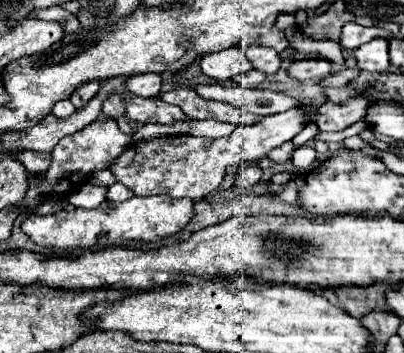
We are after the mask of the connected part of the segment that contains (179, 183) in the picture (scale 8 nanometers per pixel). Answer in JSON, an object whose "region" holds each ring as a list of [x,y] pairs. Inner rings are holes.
{"region":[[[292,108],[280,114],[264,116],[252,126],[234,128],[230,136],[210,140],[196,136],[166,136],[154,138],[148,142],[132,144],[116,162],[110,166],[116,180],[128,186],[136,196],[152,196],[152,194],[168,194],[172,198],[192,198],[202,200],[212,194],[224,178],[224,170],[230,164],[254,164],[260,158],[268,156],[272,148],[292,140],[298,132],[304,130],[310,116],[306,110]]]}

